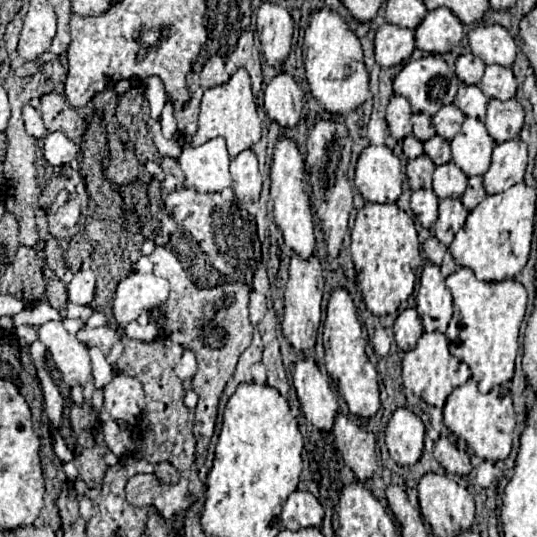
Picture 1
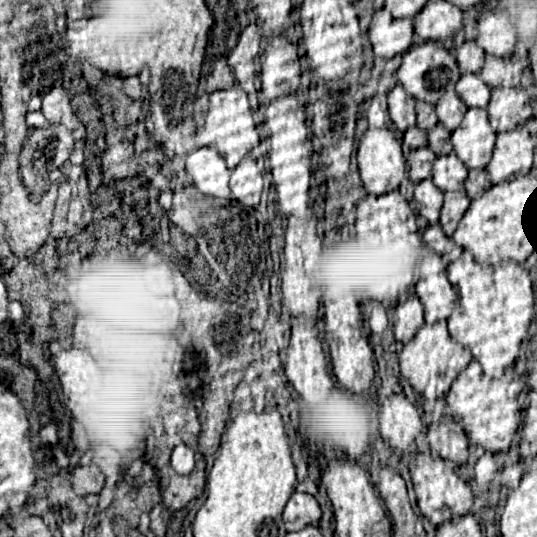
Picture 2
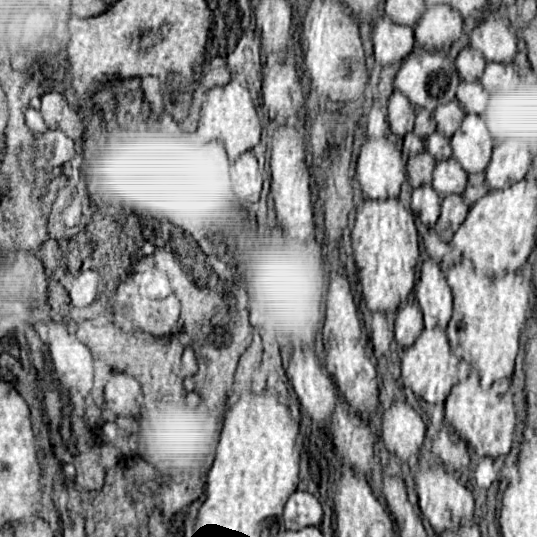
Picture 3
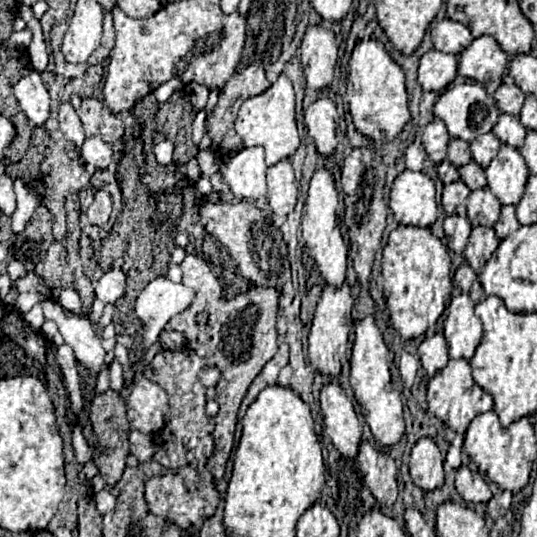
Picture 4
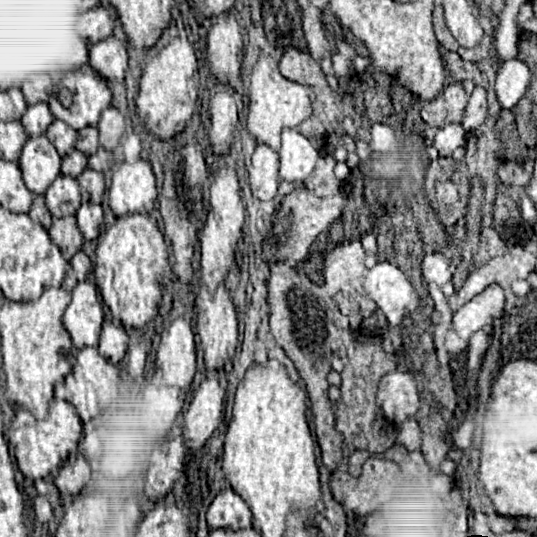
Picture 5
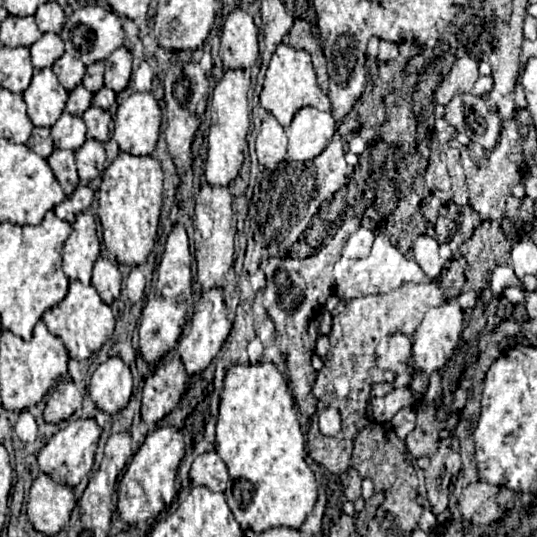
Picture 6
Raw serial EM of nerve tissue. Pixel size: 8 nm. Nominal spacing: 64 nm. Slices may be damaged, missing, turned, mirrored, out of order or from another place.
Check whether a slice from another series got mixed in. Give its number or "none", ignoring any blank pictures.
none

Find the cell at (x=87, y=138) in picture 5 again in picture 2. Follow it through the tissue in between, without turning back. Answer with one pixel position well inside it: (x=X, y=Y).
(x=426, y=117)

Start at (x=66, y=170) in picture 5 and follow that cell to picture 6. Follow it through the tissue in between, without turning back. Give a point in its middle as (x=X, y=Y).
(x=80, y=101)

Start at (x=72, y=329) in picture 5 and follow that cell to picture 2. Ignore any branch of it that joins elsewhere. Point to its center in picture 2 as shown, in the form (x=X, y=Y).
(x=439, y=298)

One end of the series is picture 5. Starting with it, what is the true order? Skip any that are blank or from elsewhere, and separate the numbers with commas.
5, 4, 1, 3, 6, 2

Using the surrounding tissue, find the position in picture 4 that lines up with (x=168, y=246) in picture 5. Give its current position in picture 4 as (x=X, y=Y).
(x=378, y=260)

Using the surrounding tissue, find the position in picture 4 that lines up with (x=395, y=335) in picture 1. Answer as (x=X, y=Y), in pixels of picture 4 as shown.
(x=421, y=356)

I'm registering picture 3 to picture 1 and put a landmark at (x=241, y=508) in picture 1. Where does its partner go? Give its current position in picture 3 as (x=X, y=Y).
(x=241, y=508)

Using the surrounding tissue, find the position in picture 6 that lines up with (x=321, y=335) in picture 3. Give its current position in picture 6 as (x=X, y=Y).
(x=193, y=295)

